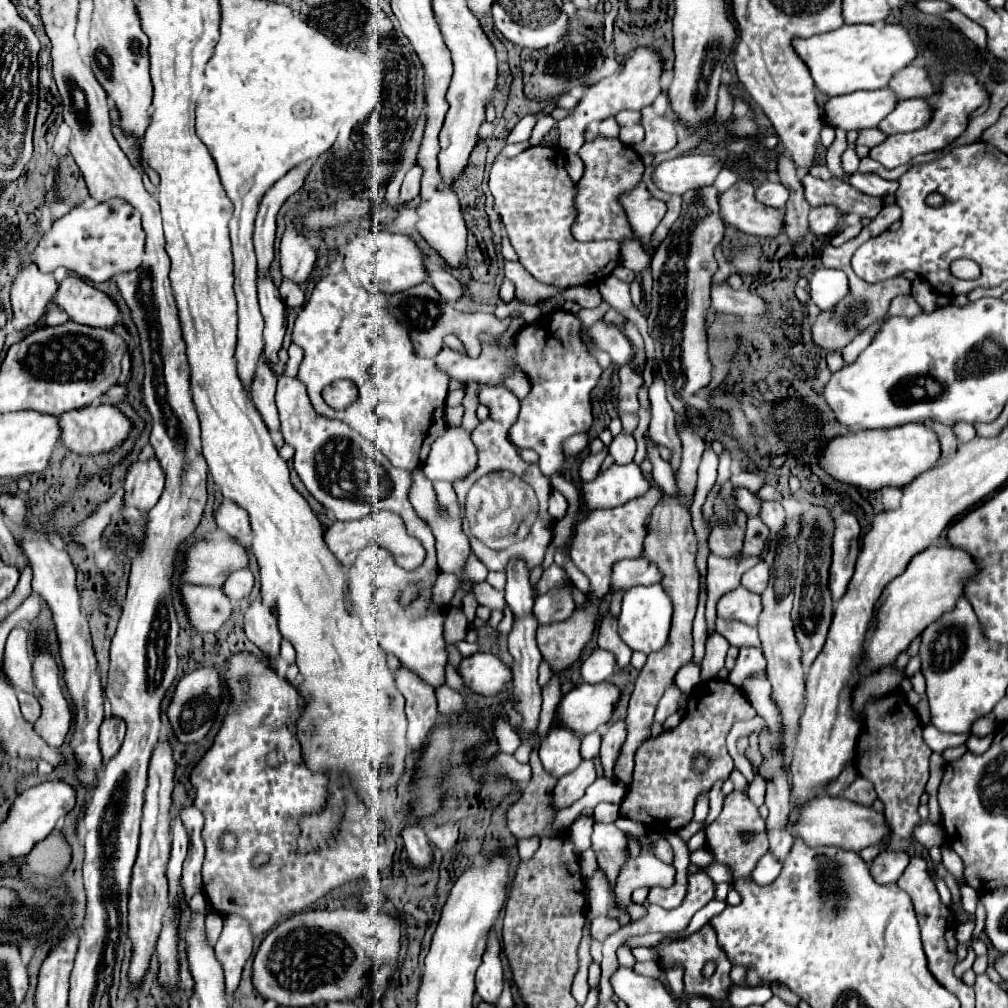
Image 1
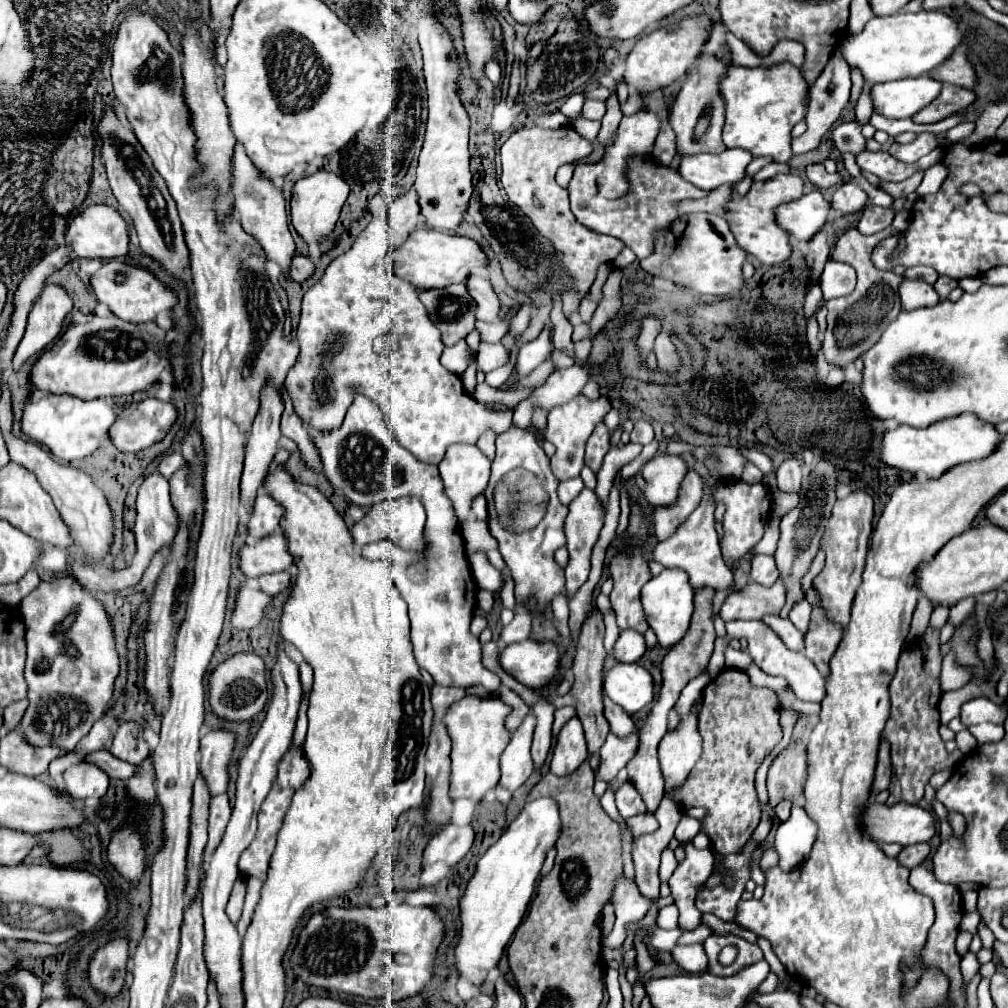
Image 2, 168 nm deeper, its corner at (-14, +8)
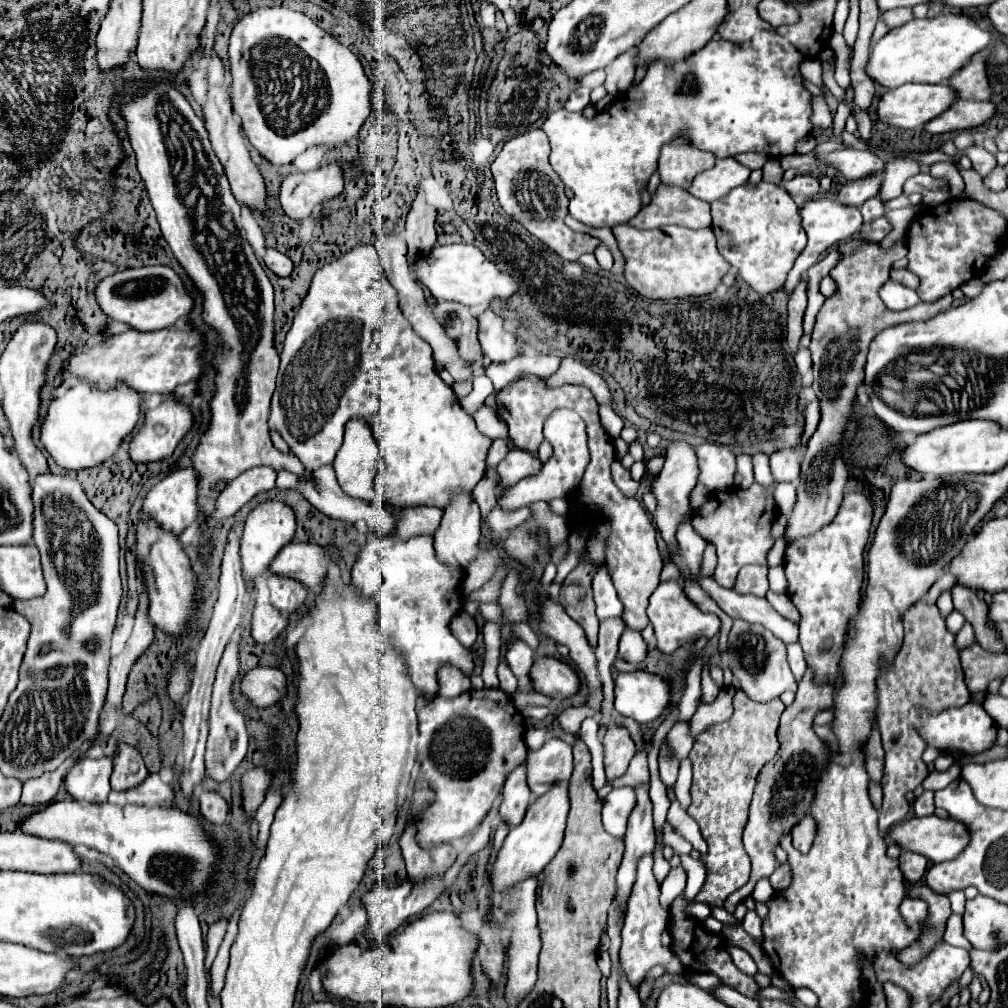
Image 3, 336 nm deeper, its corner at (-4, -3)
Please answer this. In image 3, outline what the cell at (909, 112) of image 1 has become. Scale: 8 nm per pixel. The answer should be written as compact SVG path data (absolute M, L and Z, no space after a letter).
M955 100L947 112L929 120L925 130L929 134L943 134L943 132L959 132L981 126L989 120L995 112L993 102L975 102L975 100Z

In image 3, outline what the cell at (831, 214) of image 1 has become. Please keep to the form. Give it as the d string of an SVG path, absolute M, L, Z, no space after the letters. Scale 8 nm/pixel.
M871 176L869 180L855 180L839 190L837 202L843 206L861 206L867 198L877 196L879 188L881 188L881 176Z

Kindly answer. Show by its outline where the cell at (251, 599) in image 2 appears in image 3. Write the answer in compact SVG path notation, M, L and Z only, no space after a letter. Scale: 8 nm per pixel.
M267 575L261 576L261 604L255 604L255 610L251 616L251 636L255 642L271 642L287 624L285 616L281 616L279 610L273 608L267 578L263 577Z

